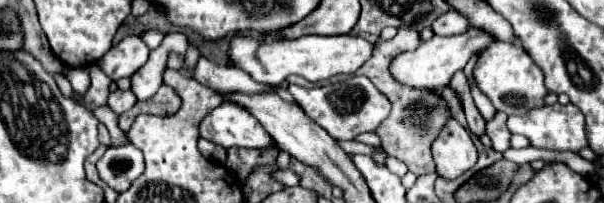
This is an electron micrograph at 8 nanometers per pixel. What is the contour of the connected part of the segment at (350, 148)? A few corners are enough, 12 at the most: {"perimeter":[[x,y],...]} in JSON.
{"perimeter":[[342,141],[338,144],[347,154],[376,154],[374,146]]}

